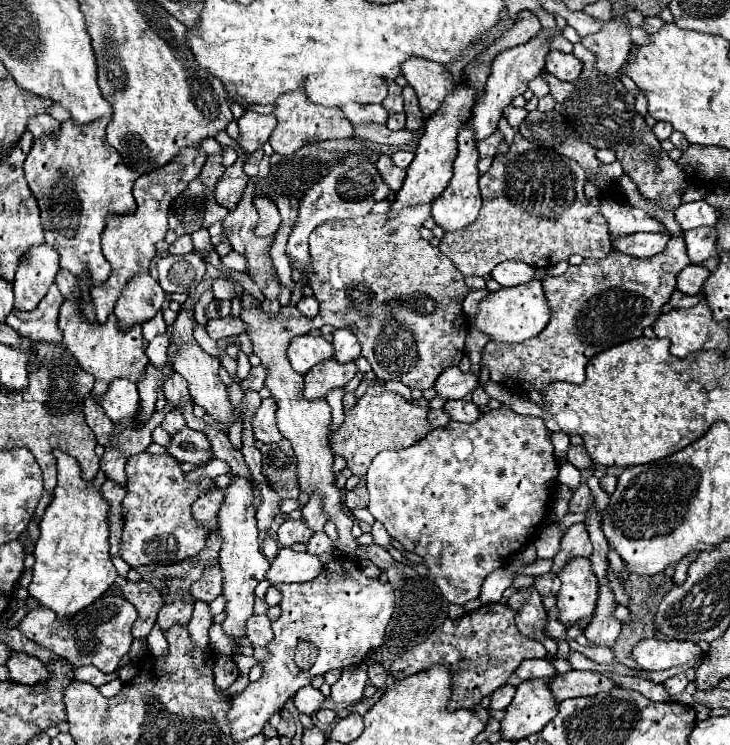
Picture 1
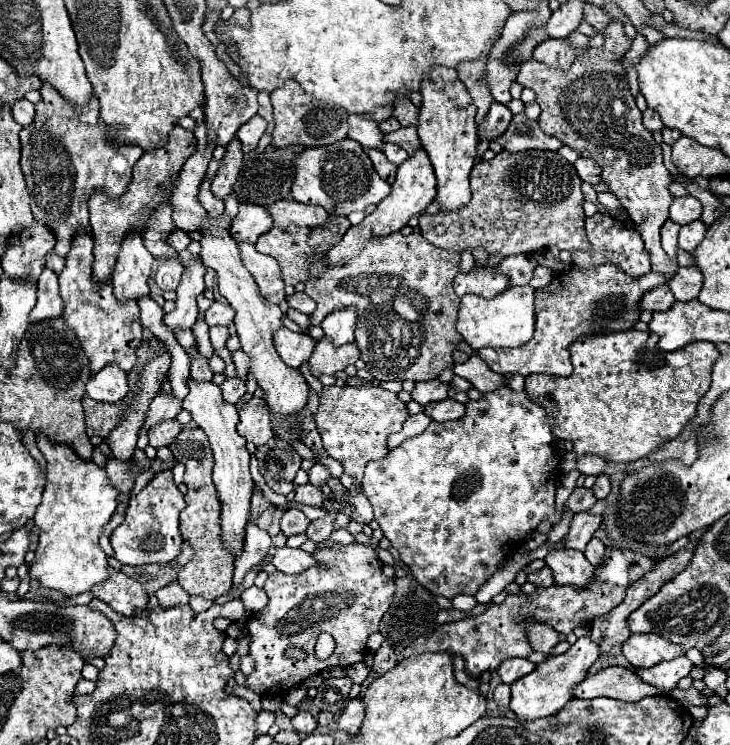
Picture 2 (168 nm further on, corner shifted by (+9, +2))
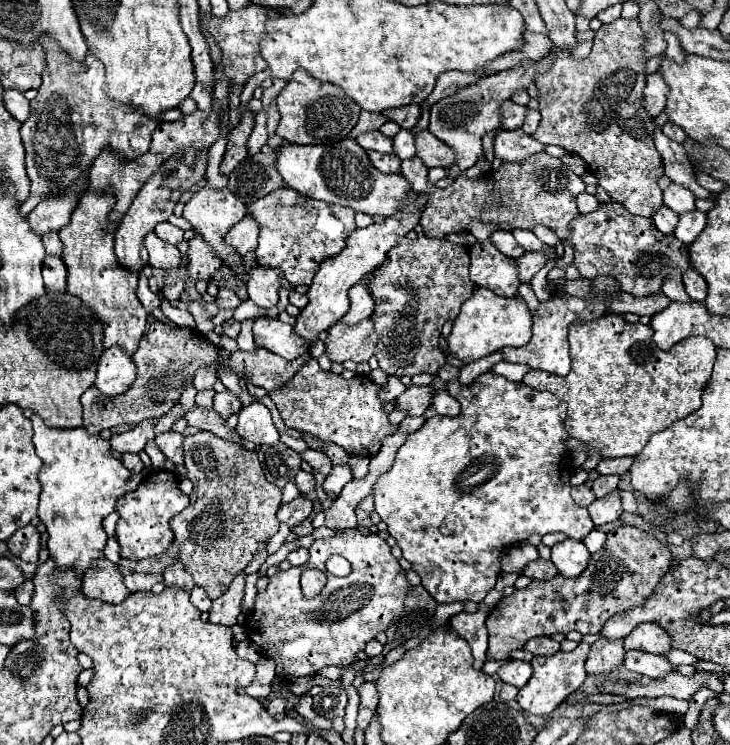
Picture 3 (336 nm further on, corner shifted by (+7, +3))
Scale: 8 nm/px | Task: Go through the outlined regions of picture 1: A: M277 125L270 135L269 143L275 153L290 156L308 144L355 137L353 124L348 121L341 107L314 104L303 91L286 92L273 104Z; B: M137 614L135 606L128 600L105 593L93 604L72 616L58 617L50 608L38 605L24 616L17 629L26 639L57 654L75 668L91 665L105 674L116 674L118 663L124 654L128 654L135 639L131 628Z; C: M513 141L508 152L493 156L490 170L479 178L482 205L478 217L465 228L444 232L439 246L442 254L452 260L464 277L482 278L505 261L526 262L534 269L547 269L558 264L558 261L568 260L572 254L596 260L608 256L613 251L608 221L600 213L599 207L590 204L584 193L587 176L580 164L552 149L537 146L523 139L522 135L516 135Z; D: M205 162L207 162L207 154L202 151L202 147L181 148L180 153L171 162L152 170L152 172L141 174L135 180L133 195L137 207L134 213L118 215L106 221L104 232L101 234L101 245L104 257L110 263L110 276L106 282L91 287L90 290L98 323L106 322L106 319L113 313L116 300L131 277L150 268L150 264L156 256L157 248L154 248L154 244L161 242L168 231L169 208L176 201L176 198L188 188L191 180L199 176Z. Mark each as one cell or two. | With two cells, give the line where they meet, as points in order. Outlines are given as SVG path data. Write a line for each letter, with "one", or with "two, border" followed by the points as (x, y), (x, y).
A: one
B: one
C: one
D: one

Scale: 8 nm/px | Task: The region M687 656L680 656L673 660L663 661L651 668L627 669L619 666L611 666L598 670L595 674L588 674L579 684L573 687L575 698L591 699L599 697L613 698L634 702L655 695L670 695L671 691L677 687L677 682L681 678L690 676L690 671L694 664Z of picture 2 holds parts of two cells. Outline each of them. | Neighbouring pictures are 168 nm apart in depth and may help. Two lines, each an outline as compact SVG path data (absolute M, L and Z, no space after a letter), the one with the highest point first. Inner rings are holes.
M680 656L673 660L660 662L651 668L639 668L636 671L641 681L655 687L660 691L660 695L670 695L681 678L690 676L689 673L694 668L694 664L689 660L687 656Z
M619 666L603 668L595 674L586 675L572 691L575 698L607 697L629 702L660 695L655 687L641 681L636 670Z

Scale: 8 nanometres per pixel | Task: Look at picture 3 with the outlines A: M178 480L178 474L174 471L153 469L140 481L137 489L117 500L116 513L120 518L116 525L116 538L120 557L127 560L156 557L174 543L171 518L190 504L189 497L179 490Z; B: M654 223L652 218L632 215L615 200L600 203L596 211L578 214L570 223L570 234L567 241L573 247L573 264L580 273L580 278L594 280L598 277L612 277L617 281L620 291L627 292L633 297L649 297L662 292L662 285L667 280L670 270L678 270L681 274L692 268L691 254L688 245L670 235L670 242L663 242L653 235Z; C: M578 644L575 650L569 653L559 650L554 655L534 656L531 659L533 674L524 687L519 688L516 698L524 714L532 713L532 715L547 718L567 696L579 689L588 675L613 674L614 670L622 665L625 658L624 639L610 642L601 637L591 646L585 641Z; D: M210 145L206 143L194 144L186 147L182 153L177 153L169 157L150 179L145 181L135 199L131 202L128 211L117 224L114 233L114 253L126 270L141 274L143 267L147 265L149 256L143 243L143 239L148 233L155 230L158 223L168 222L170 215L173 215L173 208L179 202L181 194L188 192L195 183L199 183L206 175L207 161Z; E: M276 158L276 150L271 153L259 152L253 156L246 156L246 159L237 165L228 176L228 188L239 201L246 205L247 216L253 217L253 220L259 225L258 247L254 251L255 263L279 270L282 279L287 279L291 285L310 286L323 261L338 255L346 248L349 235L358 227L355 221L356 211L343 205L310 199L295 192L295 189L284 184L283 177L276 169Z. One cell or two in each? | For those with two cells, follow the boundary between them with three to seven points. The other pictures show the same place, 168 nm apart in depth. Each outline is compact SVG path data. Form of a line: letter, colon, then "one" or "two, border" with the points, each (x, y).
A: one
B: one
C: two, border (590, 646), (584, 662), (584, 670), (587, 675)
D: one
E: two, border (285, 185), (271, 190), (264, 196), (246, 205)

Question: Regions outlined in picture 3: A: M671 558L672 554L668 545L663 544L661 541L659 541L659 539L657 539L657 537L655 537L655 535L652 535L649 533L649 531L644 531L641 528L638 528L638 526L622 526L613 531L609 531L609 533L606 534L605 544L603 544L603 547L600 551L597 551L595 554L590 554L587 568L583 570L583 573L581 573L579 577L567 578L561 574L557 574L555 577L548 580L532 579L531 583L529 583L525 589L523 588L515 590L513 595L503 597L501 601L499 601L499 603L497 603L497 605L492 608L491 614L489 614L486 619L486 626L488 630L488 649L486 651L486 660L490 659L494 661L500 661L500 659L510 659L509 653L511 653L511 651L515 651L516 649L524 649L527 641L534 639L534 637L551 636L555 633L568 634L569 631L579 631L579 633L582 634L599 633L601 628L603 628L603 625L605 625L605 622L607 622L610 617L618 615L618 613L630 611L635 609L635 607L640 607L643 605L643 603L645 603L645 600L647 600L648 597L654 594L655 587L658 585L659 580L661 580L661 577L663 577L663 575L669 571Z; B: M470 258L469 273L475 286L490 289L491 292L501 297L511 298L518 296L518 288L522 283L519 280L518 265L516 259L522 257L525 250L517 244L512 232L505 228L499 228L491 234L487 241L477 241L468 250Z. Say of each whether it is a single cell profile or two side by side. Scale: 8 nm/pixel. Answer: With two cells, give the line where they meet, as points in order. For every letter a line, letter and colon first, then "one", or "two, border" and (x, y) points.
A: one
B: two, border (490, 238), (503, 253), (515, 260)

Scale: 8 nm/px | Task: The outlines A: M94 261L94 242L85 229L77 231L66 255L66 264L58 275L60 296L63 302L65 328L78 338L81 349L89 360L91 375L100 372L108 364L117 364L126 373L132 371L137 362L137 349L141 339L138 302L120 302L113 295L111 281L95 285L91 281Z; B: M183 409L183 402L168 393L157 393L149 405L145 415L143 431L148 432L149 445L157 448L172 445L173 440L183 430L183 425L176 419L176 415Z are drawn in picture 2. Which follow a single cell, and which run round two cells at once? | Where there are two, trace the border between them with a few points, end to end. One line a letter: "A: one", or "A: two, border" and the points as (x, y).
A: one
B: two, border (175, 419), (168, 418), (157, 421), (146, 430)

